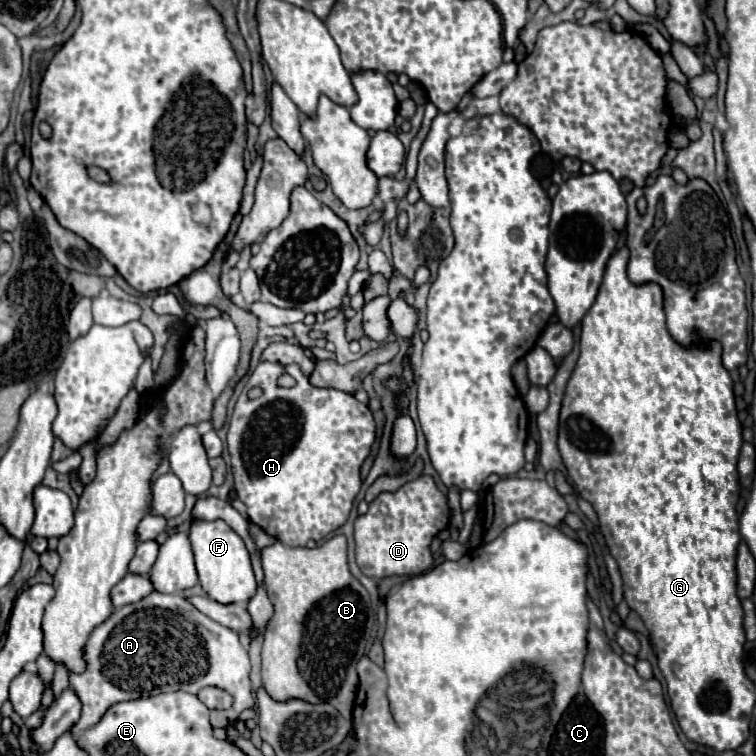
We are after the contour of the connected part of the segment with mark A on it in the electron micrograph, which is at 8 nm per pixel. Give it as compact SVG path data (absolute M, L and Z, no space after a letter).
M152 592L140 602L118 608L90 634L84 658L88 662L86 672L70 674L70 686L82 700L82 716L72 726L76 736L96 726L112 704L138 700L158 692L184 690L198 694L206 686L224 688L234 698L234 704L232 710L210 712L212 728L228 728L236 724L240 712L248 708L248 700L254 702L254 696L250 698L252 666L238 634L196 610L184 596Z

